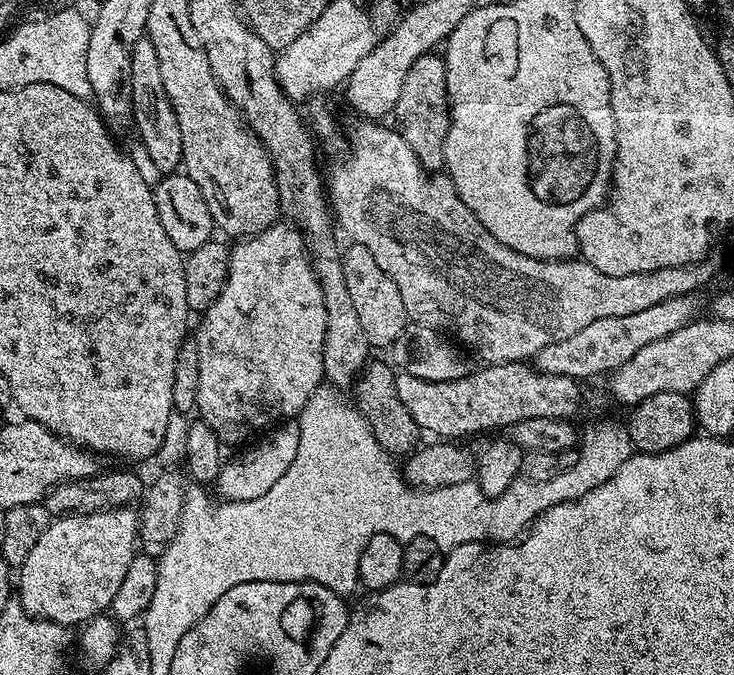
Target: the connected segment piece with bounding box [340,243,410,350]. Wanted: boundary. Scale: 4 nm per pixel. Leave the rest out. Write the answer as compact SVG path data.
M349 243L343 249L340 261L342 274L346 278L346 291L350 293L354 310L358 313L358 322L362 325L362 334L366 334L369 345L373 349L391 349L395 340L408 327L410 321L406 314L406 306L402 306L402 294L398 294L398 286L394 286L394 278L378 266L374 254L366 250L366 246Z

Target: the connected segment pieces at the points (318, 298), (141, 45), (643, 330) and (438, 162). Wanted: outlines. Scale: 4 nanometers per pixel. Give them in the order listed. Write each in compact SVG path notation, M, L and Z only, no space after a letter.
M277 222L270 225L265 232L233 243L228 258L226 282L216 301L202 314L201 320L204 321L201 322L200 329L197 332L195 329L194 332L194 339L198 346L198 398L196 399L195 411L198 413L199 419L210 425L220 441L225 445L240 443L243 445L245 443L243 440L255 428L268 430L281 422L288 422L299 417L301 410L304 409L310 398L310 394L314 394L314 390L321 387L324 380L324 343L326 342L326 302L322 300L320 279L317 278L316 272L312 268L308 246L304 243L304 235L300 233L299 228L288 222Z
M147 38L132 47L130 54L130 90L132 91L132 124L138 135L138 143L146 146L154 166L162 174L171 174L182 164L182 130L178 130L178 118L166 98L162 86L162 74L159 73L158 54L154 51L154 42Z
M688 292L684 296L666 298L666 302L658 302L658 306L650 306L646 310L638 310L638 314L622 314L622 318L598 318L598 322L590 322L578 334L571 338L562 338L562 342L550 342L550 346L542 346L534 358L537 372L569 376L577 382L585 382L591 376L604 376L614 373L618 366L630 362L642 346L650 346L650 342L658 342L658 338L666 338L666 334L674 334L674 330L682 330L682 326L692 323L701 315L700 296Z
M443 55L420 56L418 62L410 66L406 82L402 82L402 94L398 94L395 116L394 127L402 134L402 138L406 138L410 150L414 150L414 158L422 162L427 172L439 173L446 162L446 134L452 121Z

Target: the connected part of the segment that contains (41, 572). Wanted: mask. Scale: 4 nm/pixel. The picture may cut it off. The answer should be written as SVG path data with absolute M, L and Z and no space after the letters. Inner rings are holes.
M131 507L53 519L42 538L38 538L34 550L26 554L26 562L19 565L20 605L37 620L49 620L65 626L83 626L96 616L107 613L114 602L114 594L118 594L118 586L126 575L130 562L138 555L139 531L140 521Z

